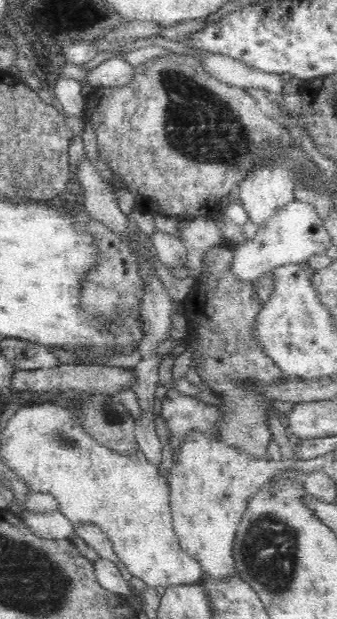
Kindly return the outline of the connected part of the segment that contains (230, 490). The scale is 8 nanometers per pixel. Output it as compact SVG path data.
M193 432L181 444L180 460L170 470L168 476L170 487L170 506L174 521L174 528L180 541L182 551L198 561L204 575L214 581L229 581L238 575L233 557L233 546L242 516L248 508L250 499L253 499L262 487L272 478L283 478L286 472L292 474L298 462L281 459L279 462L272 460L255 460L248 454L239 452L223 441L208 437L202 433Z

